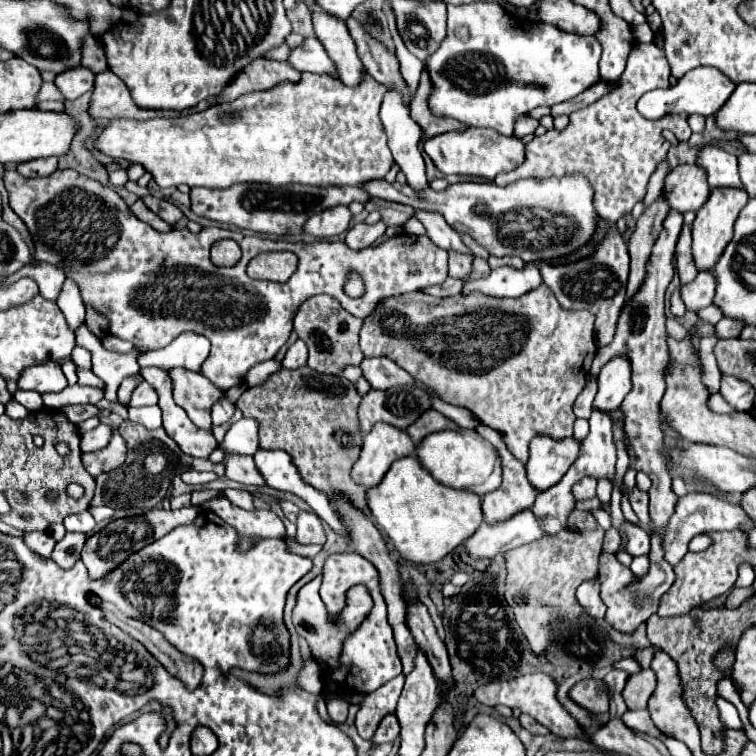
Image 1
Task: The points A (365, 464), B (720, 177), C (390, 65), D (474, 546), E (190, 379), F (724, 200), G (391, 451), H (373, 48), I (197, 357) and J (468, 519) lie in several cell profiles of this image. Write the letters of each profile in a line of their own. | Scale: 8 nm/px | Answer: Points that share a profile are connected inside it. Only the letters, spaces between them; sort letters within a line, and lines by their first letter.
A G
B
C H
D
E
F
I
J

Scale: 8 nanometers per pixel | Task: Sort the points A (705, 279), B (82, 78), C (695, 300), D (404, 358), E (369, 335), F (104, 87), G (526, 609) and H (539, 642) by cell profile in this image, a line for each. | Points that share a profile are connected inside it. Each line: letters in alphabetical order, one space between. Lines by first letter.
A C
B
D E
F
G H

